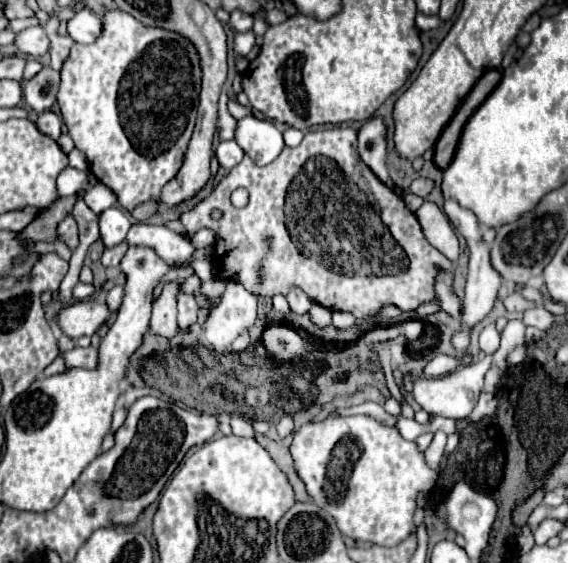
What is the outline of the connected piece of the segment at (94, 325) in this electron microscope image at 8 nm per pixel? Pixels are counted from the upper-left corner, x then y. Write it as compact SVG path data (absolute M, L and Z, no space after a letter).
M95 299L77 301L61 309L59 313L59 327L69 337L91 337L99 331L99 327L111 317L109 307L97 303Z

